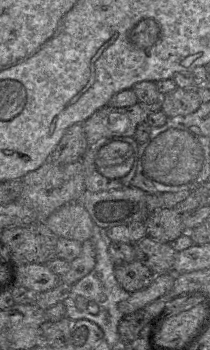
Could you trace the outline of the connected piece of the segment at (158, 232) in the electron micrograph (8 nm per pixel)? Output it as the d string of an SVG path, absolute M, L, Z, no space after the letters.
M173 207L154 210L145 221L146 236L161 243L170 243L185 233L182 213Z

